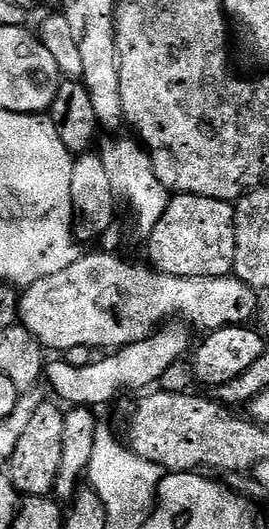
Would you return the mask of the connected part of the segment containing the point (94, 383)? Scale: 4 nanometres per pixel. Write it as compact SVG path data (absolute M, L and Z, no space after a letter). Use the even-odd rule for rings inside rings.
M173 325L162 326L149 338L128 343L125 347L106 354L109 355L106 359L98 358L91 365L83 365L83 369L78 369L76 365L67 365L64 361L50 362L43 372L44 378L47 383L49 379L50 389L58 395L56 398L62 404L90 409L98 409L97 407L103 406L104 403L111 402L124 387L138 390L137 392L152 388L163 377L164 370L182 359L189 347L189 335L184 331L186 328L169 326Z

